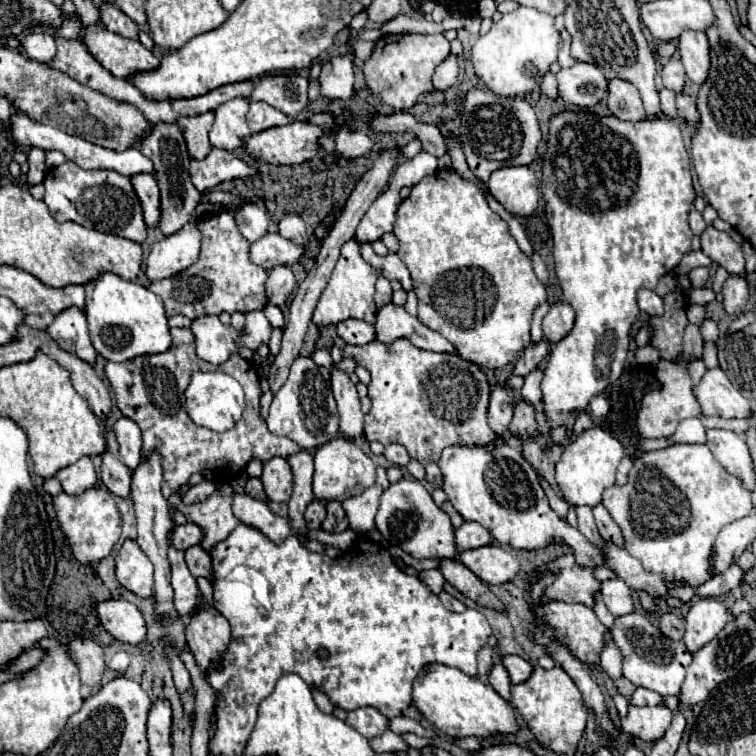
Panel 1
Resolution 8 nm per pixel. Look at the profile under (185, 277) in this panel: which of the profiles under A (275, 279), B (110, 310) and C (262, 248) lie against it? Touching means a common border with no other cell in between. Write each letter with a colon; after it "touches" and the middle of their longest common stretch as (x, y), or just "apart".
A: touches (265, 288)
B: touches (160, 298)
C: touches (253, 262)

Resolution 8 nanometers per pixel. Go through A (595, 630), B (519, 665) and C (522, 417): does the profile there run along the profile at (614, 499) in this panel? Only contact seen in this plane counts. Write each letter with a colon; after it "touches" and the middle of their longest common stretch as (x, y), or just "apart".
A: apart
B: apart
C: apart

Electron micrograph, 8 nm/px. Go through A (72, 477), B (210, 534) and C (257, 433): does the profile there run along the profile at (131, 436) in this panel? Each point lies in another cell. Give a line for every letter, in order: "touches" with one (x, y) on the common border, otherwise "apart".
A: apart
B: apart
C: touches (138, 428)

